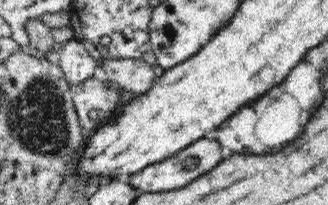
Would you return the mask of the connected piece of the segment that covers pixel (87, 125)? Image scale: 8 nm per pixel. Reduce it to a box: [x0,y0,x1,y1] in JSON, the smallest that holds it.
[71,77,128,134]

